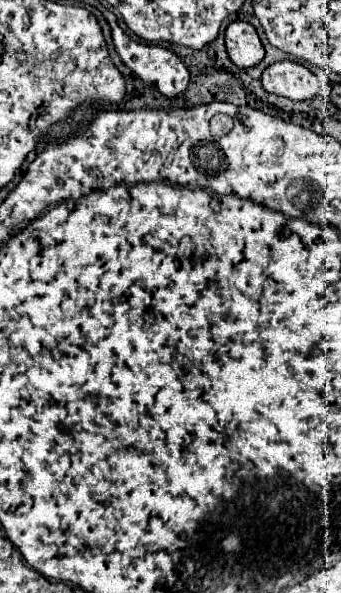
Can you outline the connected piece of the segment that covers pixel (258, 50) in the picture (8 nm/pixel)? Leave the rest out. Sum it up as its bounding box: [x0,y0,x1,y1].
[225,20,265,68]

